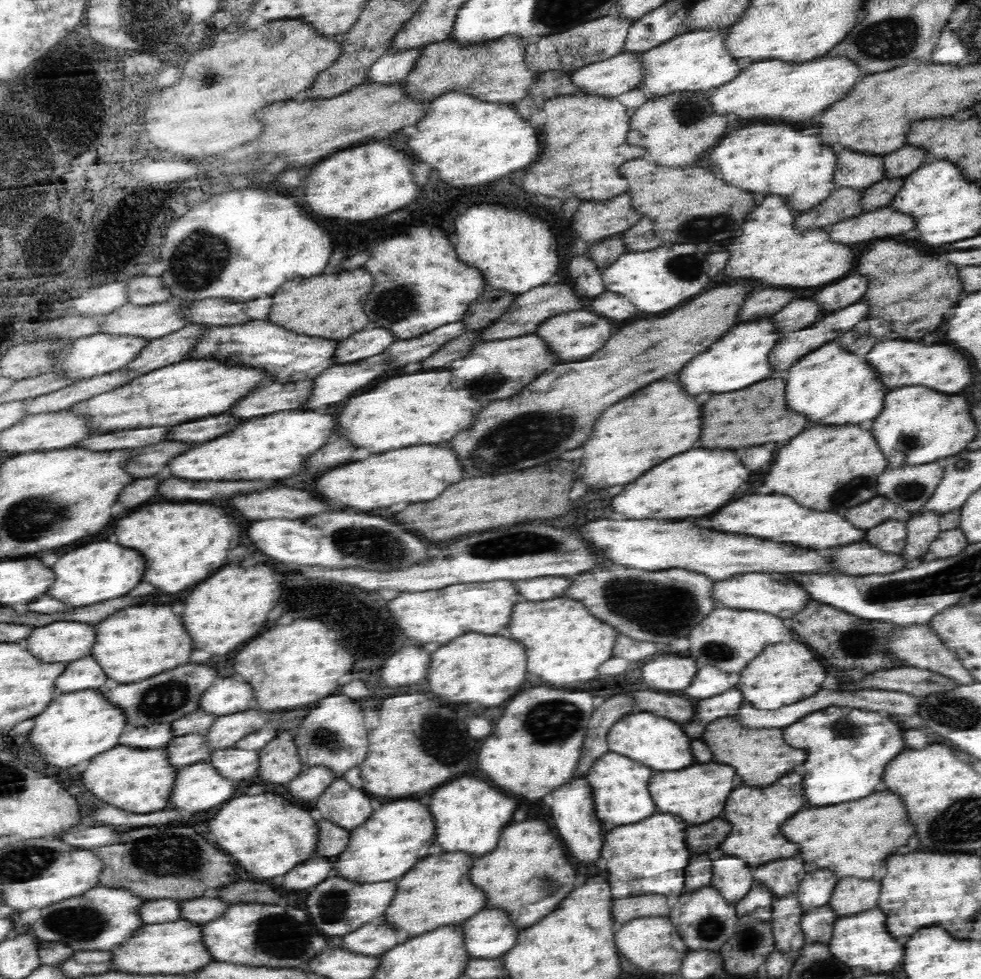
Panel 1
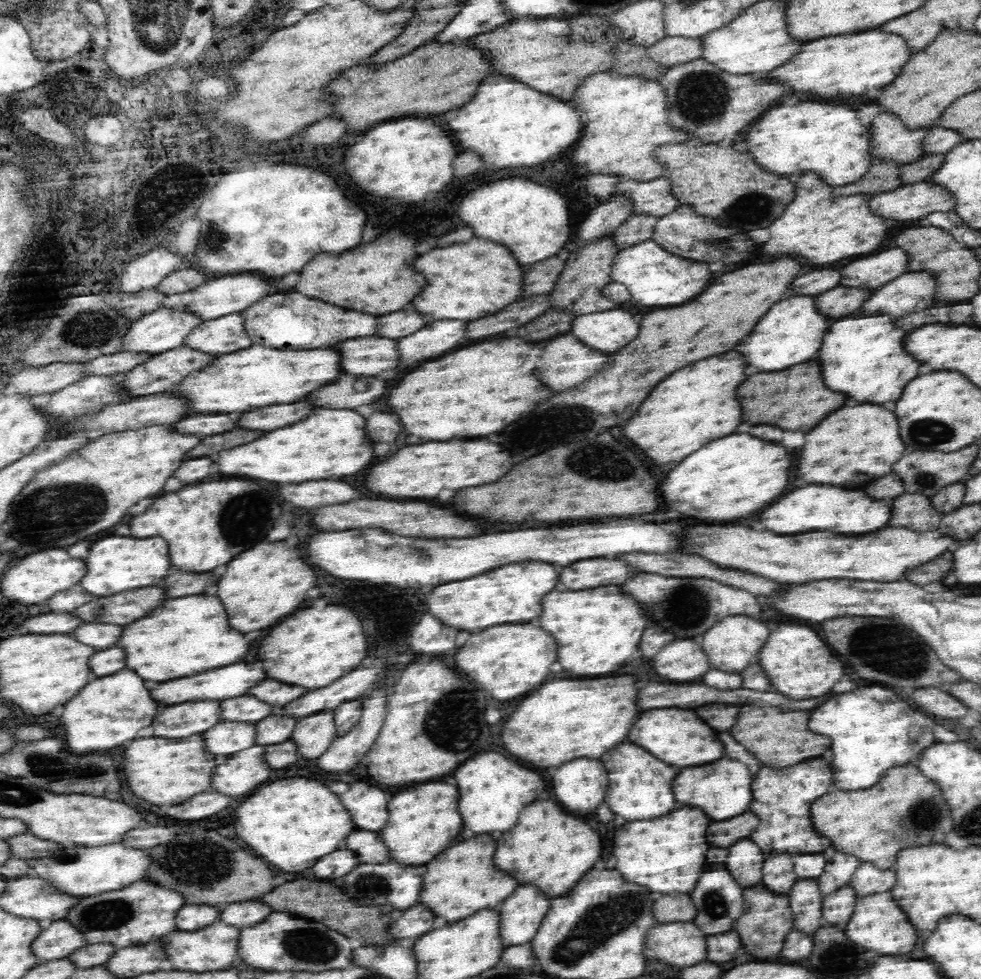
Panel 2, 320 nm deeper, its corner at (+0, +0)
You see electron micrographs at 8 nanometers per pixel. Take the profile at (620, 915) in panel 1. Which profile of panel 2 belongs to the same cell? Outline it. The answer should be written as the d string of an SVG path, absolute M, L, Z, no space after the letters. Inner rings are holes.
M666 894L654 904L654 914L658 922L692 922L695 908L690 894Z

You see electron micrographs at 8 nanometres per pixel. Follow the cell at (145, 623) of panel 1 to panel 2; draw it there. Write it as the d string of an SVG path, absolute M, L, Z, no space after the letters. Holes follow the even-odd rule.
M204 594L172 598L166 604L162 604L160 608L156 608L150 616L144 616L144 618L124 626L124 634L118 642L118 646L122 646L126 652L126 666L132 668L144 680L154 680L154 682L166 682L170 678L184 678L184 676L198 674L204 670L242 662L252 648L250 640L244 634L230 630L230 622L226 622L226 610L222 610L222 604L218 602L218 598L204 596Z

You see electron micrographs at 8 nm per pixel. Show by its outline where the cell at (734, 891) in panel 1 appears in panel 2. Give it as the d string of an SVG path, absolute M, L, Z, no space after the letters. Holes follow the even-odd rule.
M740 840L730 848L726 870L730 871L742 888L746 888L762 883L762 864L762 850L758 850L752 840Z

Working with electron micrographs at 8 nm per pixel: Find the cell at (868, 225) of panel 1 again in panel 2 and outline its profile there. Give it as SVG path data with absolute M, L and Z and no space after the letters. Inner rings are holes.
M930 180L908 184L890 192L872 196L868 205L879 218L895 221L923 220L927 214L948 212L954 197L944 188L932 186Z

